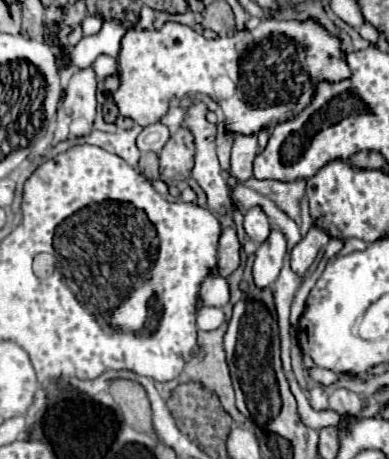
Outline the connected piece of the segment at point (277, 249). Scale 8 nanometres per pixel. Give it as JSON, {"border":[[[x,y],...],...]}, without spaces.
{"border":[[[273,228],[269,238],[259,244],[255,252],[255,264],[253,264],[253,278],[259,288],[271,286],[275,278],[279,276],[279,270],[283,266],[287,254],[287,240],[279,228]]]}

